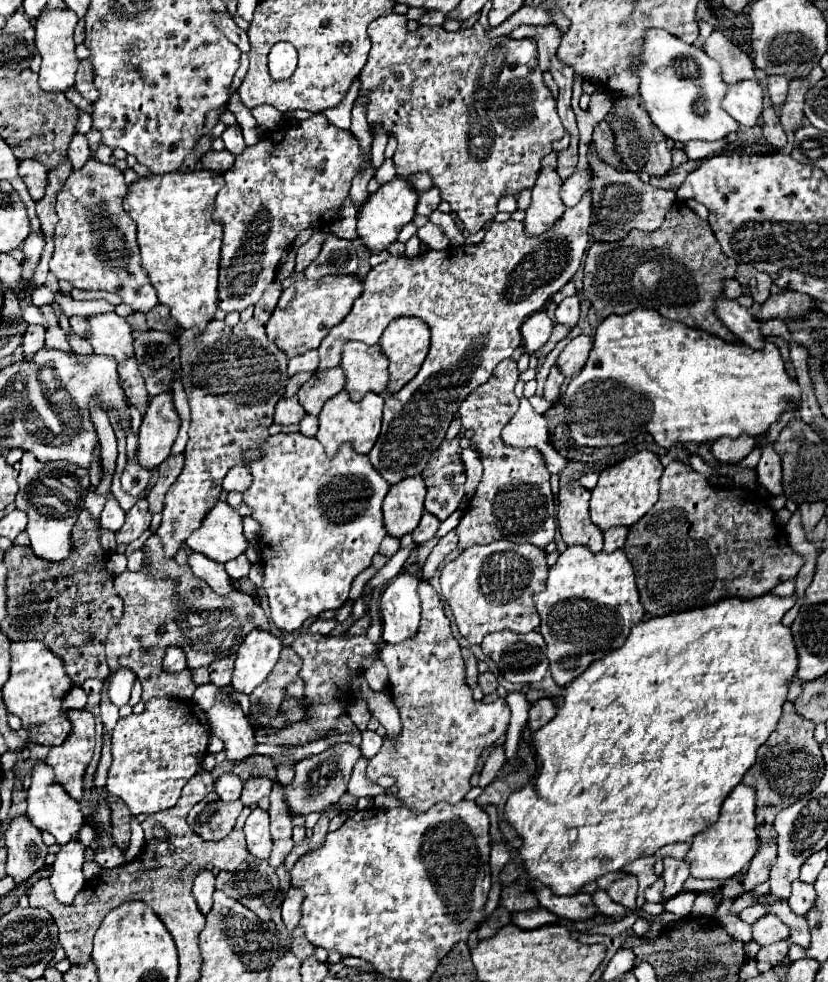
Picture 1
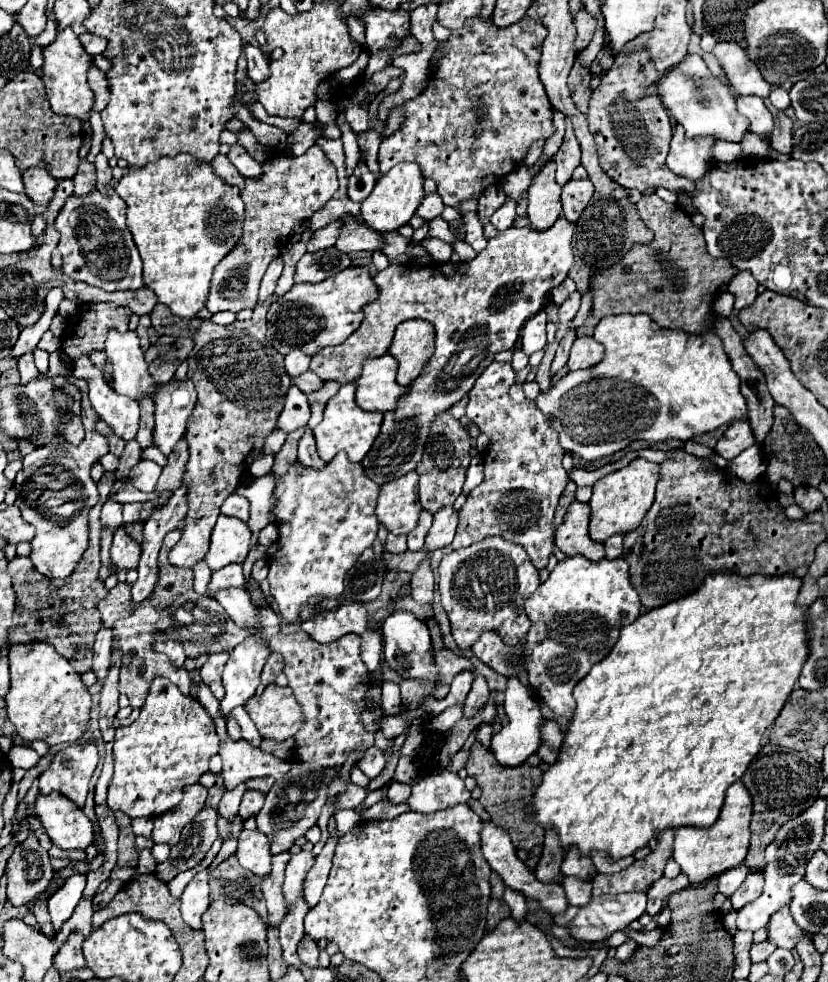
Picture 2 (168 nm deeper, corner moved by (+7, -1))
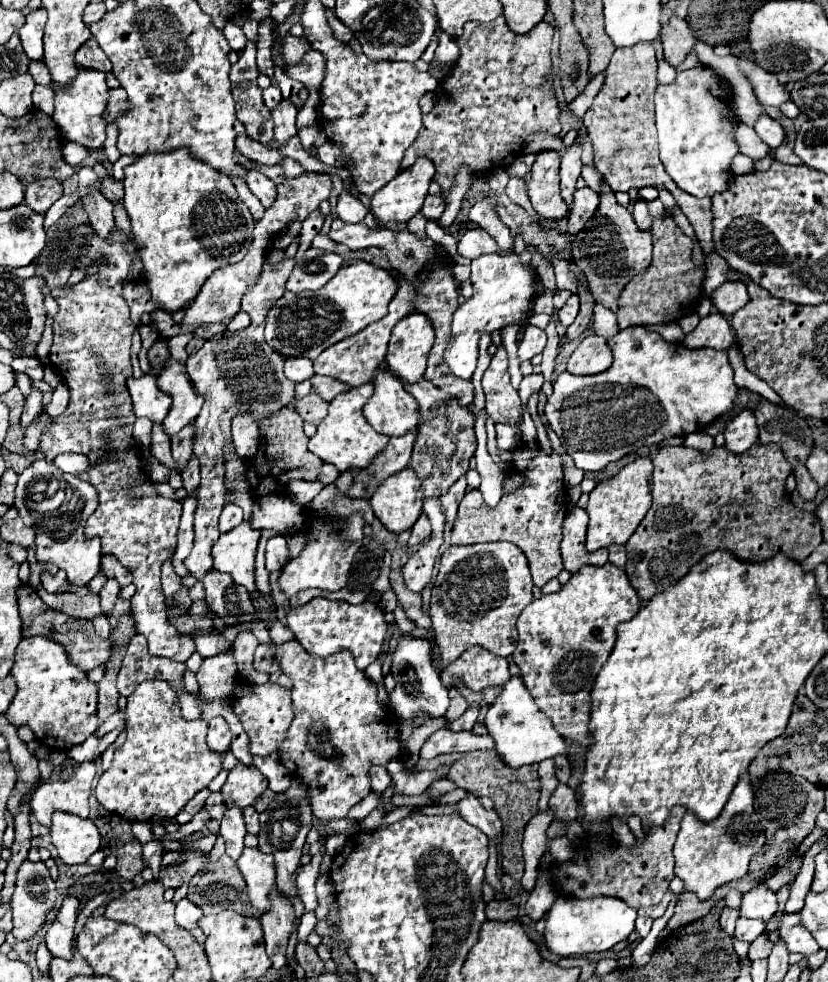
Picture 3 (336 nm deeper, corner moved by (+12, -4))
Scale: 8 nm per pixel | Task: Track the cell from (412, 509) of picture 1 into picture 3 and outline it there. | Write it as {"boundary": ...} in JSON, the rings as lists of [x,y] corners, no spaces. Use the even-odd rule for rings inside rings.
{"boundary":[[[407,467],[403,473],[395,473],[395,477],[389,477],[383,485],[379,485],[369,503],[375,511],[375,517],[391,533],[409,531],[421,515],[421,481],[411,467]]]}

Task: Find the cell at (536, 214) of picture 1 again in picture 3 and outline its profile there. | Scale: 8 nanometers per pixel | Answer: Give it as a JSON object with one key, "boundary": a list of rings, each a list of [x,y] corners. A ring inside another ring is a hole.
{"boundary":[[[541,151],[531,167],[529,199],[533,209],[543,219],[559,221],[567,215],[569,207],[559,195],[559,153]]]}

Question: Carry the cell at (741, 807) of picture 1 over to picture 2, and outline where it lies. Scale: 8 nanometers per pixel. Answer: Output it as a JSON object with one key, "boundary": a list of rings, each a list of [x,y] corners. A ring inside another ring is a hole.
{"boundary":[[[738,780],[728,788],[722,812],[712,828],[692,830],[692,826],[688,826],[688,830],[676,830],[674,860],[680,864],[682,872],[688,876],[692,886],[700,886],[710,878],[724,874],[726,870],[738,868],[744,862],[750,846],[750,834],[748,834],[750,818],[752,818],[752,798],[748,798],[746,786]]]}

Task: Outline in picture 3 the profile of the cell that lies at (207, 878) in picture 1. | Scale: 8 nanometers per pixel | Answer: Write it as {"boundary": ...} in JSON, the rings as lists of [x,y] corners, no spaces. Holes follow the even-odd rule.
{"boundary":[[[183,897],[183,899],[177,903],[177,909],[175,909],[175,921],[177,921],[177,925],[183,927],[183,929],[187,929],[187,931],[191,931],[199,943],[205,941],[203,931],[197,927],[197,921],[201,919],[201,915],[203,915],[201,909],[199,909],[191,899]]]}

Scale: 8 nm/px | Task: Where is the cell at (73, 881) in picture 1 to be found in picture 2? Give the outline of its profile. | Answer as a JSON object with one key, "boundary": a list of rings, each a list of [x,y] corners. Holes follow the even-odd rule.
{"boundary":[[[74,874],[70,876],[64,886],[50,896],[48,900],[48,910],[50,910],[50,918],[52,918],[52,926],[54,926],[54,932],[60,932],[62,924],[72,916],[76,904],[80,902],[82,898],[82,892],[84,892],[84,886],[86,886],[86,876],[82,874]]]}

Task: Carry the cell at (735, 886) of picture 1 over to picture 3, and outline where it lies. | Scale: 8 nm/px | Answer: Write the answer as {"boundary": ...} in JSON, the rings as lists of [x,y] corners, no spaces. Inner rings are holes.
{"boundary":[[[724,907],[719,919],[719,923],[721,928],[727,933],[729,936],[733,936],[735,931],[735,923],[737,919],[740,917],[738,910]]]}

